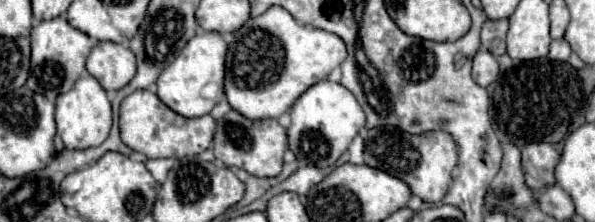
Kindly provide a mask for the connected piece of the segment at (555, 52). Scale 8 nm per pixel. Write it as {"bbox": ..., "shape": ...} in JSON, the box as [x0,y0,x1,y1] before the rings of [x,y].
{"bbox":[548,39,570,61],"shape":[[[564,39],[552,41],[552,43],[550,43],[550,53],[548,53],[548,57],[554,59],[554,61],[568,61],[568,57],[570,57],[570,45],[568,45]]]}

